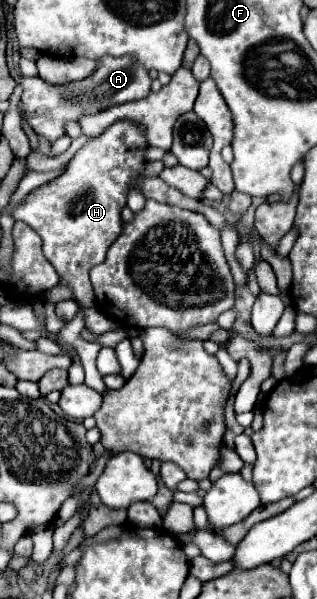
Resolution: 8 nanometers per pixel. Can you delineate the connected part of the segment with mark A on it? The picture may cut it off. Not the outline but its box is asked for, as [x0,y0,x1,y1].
[22,56,150,140]

